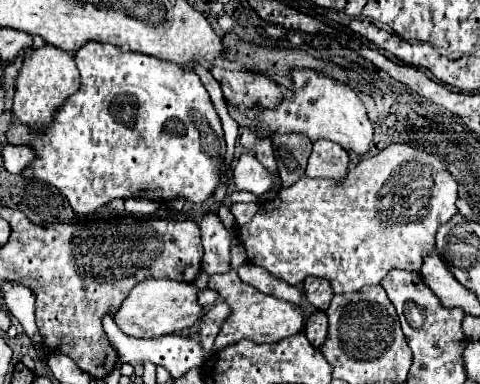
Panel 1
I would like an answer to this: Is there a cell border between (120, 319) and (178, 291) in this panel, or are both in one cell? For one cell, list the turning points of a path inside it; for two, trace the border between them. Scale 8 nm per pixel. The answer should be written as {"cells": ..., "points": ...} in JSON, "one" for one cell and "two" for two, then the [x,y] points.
{"cells":"one","points":[[146,301]]}

